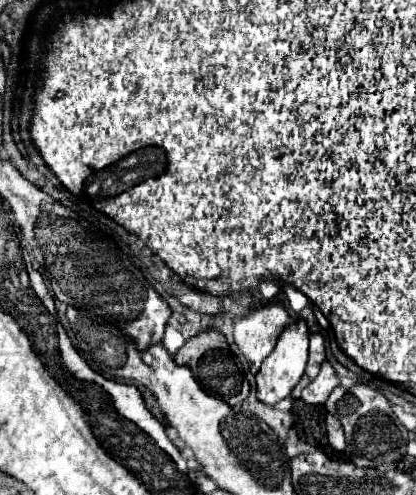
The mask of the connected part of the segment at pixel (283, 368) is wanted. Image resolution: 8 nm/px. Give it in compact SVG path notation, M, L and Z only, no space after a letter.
M303 320L293 322L291 326L285 328L285 334L281 334L273 354L269 354L265 358L259 374L255 376L255 380L257 380L257 398L261 402L265 402L267 406L273 406L273 404L277 404L279 400L283 400L291 394L291 390L297 386L297 382L301 380L301 376L305 372L307 344L309 344L309 330L307 330Z

